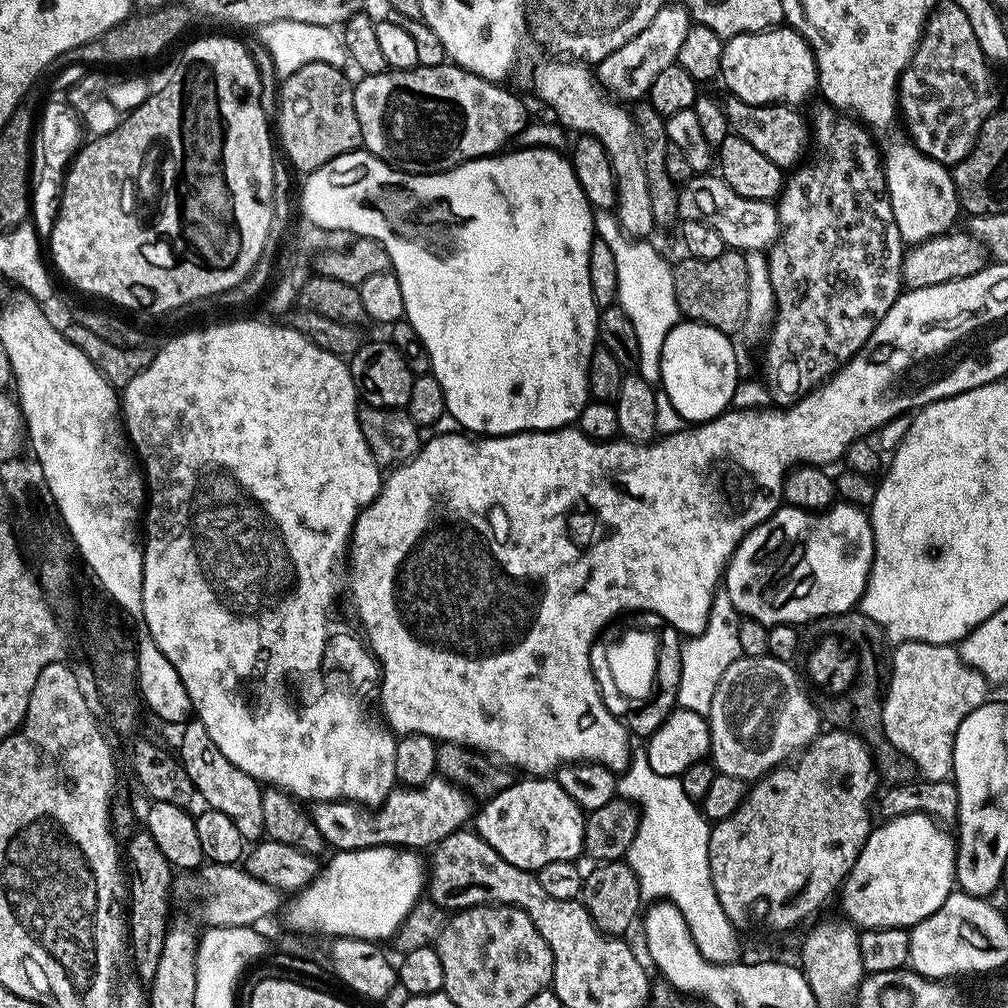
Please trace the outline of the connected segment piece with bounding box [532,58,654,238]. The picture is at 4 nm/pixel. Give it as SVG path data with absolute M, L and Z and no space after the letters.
M552 58L549 64L544 64L537 70L532 84L536 87L537 94L556 111L555 119L569 133L587 134L602 142L614 170L614 213L617 222L632 238L651 237L651 232L654 231L654 210L650 210L650 189L646 182L646 170L642 166L640 141L636 139L636 126L632 122L631 111L601 88L595 71L584 62Z

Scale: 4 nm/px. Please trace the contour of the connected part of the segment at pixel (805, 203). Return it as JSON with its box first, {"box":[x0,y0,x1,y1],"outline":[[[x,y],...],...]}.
{"box":[763,102,906,406],"outline":[[[823,102],[810,114],[810,136],[816,140],[817,160],[813,164],[801,163],[785,179],[783,188],[780,189],[778,199],[775,201],[777,216],[780,219],[780,237],[766,252],[768,258],[768,269],[770,270],[770,286],[774,286],[774,298],[776,299],[776,315],[770,321],[770,327],[763,341],[764,347],[764,384],[768,392],[773,396],[775,403],[780,406],[787,406],[796,403],[797,399],[805,396],[820,387],[828,377],[832,376],[842,364],[848,363],[856,353],[861,352],[867,345],[870,334],[886,318],[886,310],[894,306],[894,302],[902,291],[902,262],[906,245],[904,239],[898,234],[898,222],[894,222],[894,210],[890,206],[888,187],[884,181],[884,170],[882,167],[882,153],[874,143],[874,136],[861,121],[853,118],[832,107],[831,104]]]}

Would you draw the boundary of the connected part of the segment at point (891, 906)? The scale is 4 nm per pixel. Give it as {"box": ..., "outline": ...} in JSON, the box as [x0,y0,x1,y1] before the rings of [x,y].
{"box":[838,812,957,929],"outline":[[[911,812],[905,816],[893,816],[883,821],[885,824],[877,823],[872,831],[868,833],[866,842],[862,846],[862,850],[858,854],[858,858],[854,862],[854,866],[848,872],[848,877],[843,882],[842,887],[838,892],[838,900],[840,896],[840,908],[845,917],[851,923],[855,924],[857,929],[865,928],[907,928],[911,929],[912,925],[922,922],[930,914],[934,914],[942,906],[942,902],[946,902],[948,895],[954,890],[956,881],[955,858],[956,858],[956,843],[957,841],[947,836],[943,832],[941,825],[933,820],[931,816],[922,814],[921,812]]]}

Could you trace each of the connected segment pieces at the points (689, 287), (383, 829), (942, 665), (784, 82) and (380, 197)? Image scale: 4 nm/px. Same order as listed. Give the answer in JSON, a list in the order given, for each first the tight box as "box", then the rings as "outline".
[{"box":[672,250,748,334],"outline":[[[725,250],[718,254],[718,258],[709,260],[693,260],[684,258],[680,265],[672,269],[674,280],[674,294],[681,317],[687,318],[694,324],[705,324],[719,332],[736,334],[744,327],[746,306],[748,305],[748,271],[743,251]]]},{"box":[310,774,474,852],"outline":[[[435,774],[426,782],[416,787],[397,786],[384,799],[383,804],[376,807],[361,806],[351,800],[317,800],[311,805],[310,813],[314,826],[322,834],[325,845],[336,852],[353,852],[363,848],[378,848],[381,846],[391,846],[393,848],[406,848],[409,850],[431,849],[442,838],[450,834],[461,831],[464,824],[473,819],[474,816],[473,797],[462,791],[458,786],[454,786],[443,776]]]},{"box":[883,640,990,780],"outline":[[[911,640],[895,645],[892,677],[887,677],[883,693],[884,733],[926,780],[946,780],[953,775],[952,755],[958,726],[972,710],[989,699],[990,685],[951,644],[931,644]]]},{"box":[719,26,817,106],"outline":[[[773,26],[762,32],[727,37],[719,79],[731,95],[750,104],[800,106],[817,91],[816,53],[793,28]]]},{"box":[300,147,598,438],"outline":[[[521,147],[518,151],[520,152],[505,151],[503,154],[483,156],[481,160],[467,160],[464,164],[452,168],[449,172],[435,172],[434,174],[426,174],[423,176],[422,174],[414,174],[413,172],[399,172],[398,169],[391,168],[389,164],[382,162],[374,153],[367,150],[357,150],[355,152],[347,152],[338,158],[334,158],[330,162],[326,162],[326,166],[322,166],[317,172],[307,173],[307,175],[303,177],[304,189],[300,192],[300,208],[304,211],[302,216],[305,221],[314,223],[320,228],[324,228],[329,234],[336,234],[336,232],[353,232],[351,234],[353,237],[373,240],[381,244],[386,250],[391,271],[395,272],[398,282],[402,286],[402,302],[404,303],[405,317],[412,323],[414,330],[418,330],[418,338],[422,338],[422,342],[430,354],[430,362],[432,363],[431,375],[438,378],[438,382],[446,394],[446,406],[448,407],[447,415],[449,417],[453,416],[453,418],[464,427],[461,429],[467,430],[472,434],[479,434],[484,438],[490,436],[510,436],[514,432],[547,432],[550,428],[566,428],[575,425],[577,421],[579,421],[582,410],[587,406],[590,399],[588,390],[588,363],[592,357],[593,350],[598,346],[598,309],[594,302],[592,283],[590,282],[590,254],[592,253],[592,245],[594,243],[594,209],[592,205],[588,203],[586,194],[582,194],[582,186],[578,186],[578,178],[572,169],[572,161],[563,151],[556,151],[552,148],[530,147]]]}]

